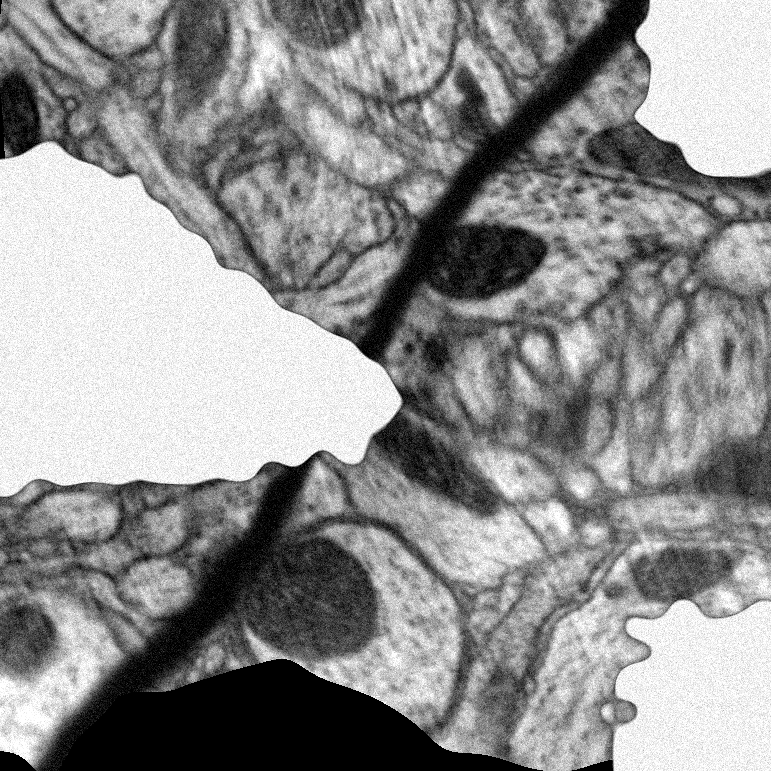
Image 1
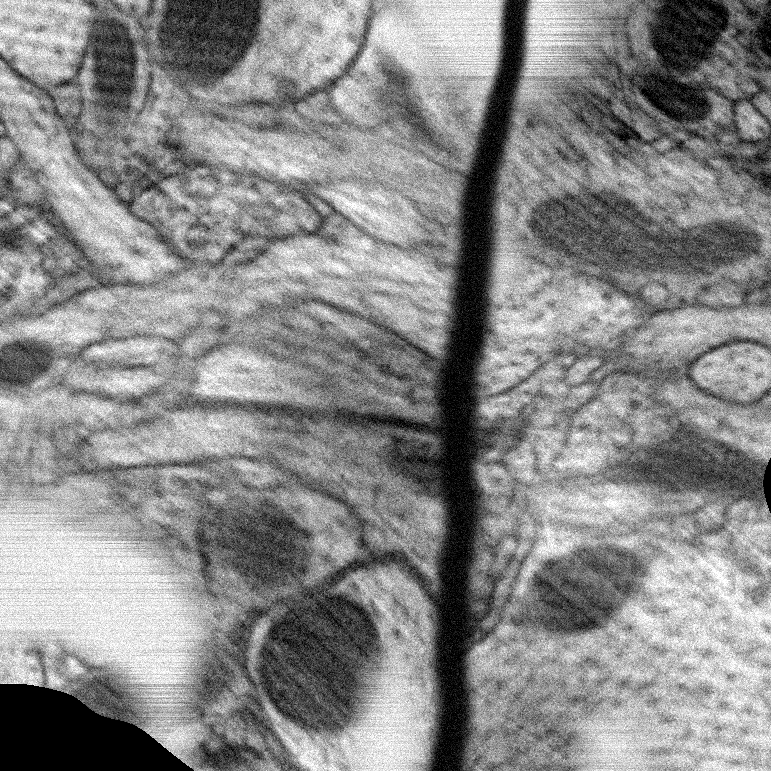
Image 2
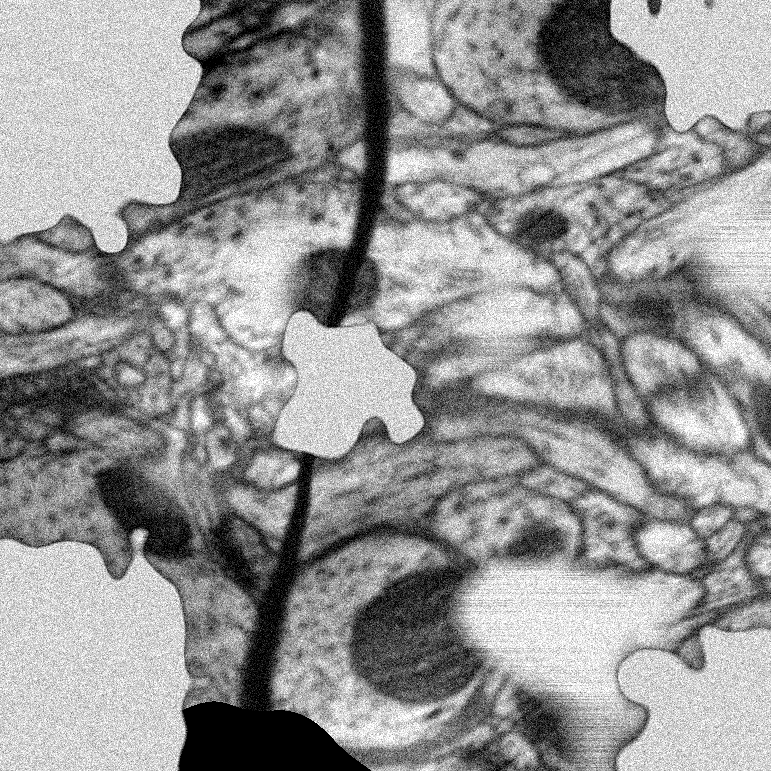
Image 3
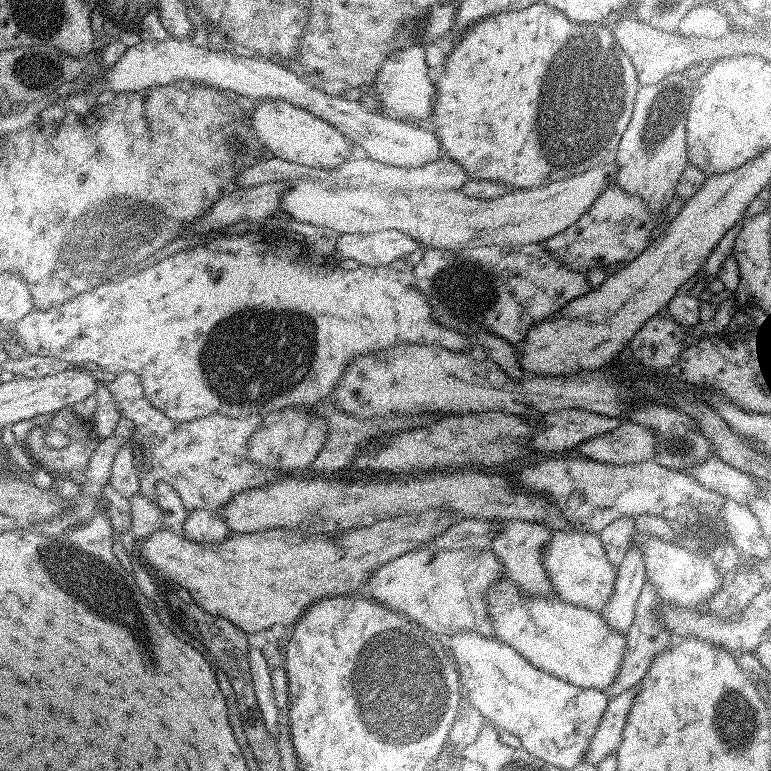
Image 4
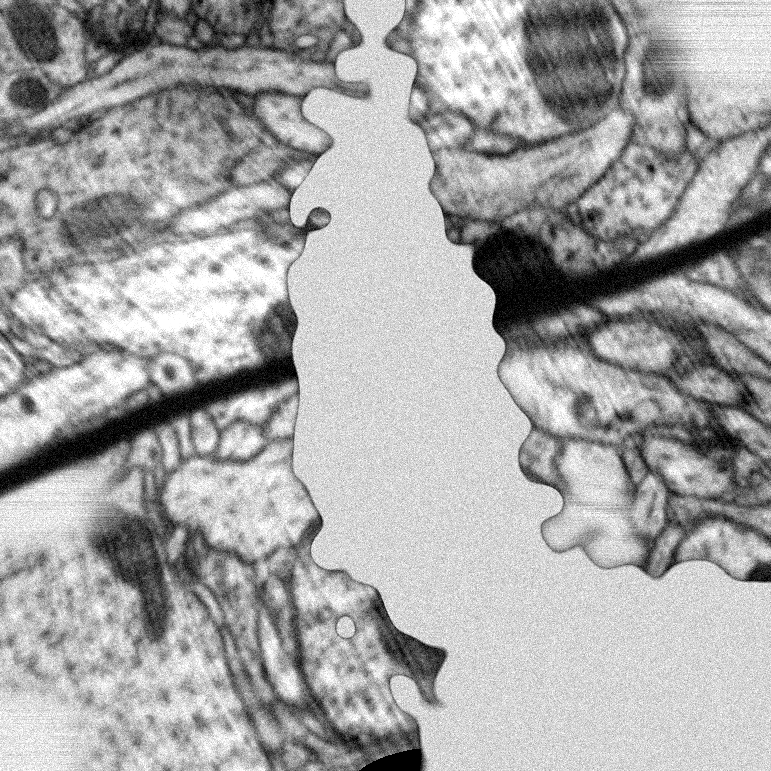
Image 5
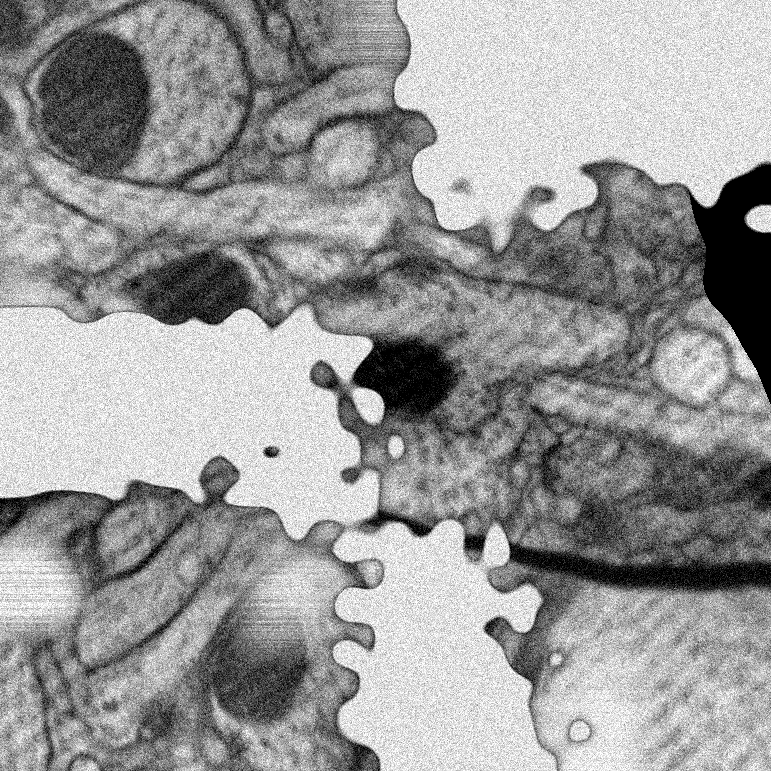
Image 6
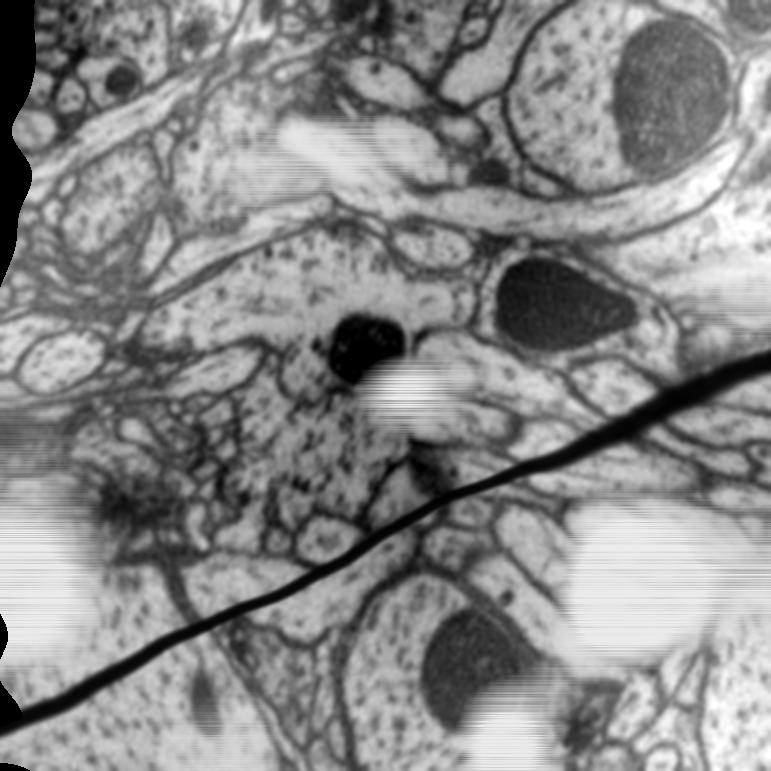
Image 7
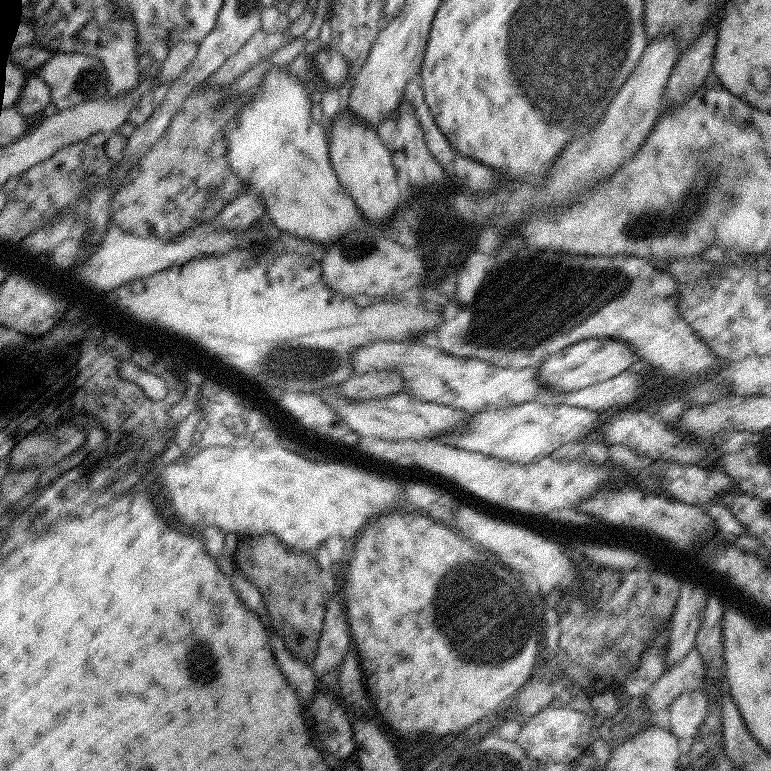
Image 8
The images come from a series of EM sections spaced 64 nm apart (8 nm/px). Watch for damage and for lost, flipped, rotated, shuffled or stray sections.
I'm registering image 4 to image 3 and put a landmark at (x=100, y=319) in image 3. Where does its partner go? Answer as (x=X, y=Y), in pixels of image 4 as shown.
(x=24, y=385)

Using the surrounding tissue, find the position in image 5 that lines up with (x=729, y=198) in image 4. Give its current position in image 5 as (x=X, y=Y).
(x=740, y=159)

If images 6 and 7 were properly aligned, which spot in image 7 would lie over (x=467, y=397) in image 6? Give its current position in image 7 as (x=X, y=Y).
(x=307, y=371)

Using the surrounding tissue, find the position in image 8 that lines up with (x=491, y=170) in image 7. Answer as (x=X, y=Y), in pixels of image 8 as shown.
(x=428, y=165)

